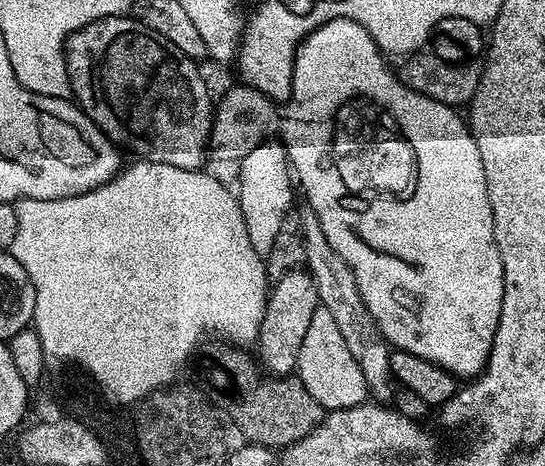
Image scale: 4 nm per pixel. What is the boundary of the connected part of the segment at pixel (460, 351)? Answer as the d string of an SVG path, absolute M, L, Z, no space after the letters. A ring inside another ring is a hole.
M334 19L320 25L305 37L304 42L296 48L296 55L292 62L292 96L290 103L283 106L279 113L275 102L269 100L264 93L259 93L252 86L243 83L236 83L233 89L228 89L224 93L224 98L217 100L212 114L212 136L210 138L210 153L220 161L239 162L247 155L250 148L248 137L256 137L265 129L268 135L276 135L280 132L279 140L285 146L290 147L290 165L294 170L295 180L304 188L304 193L308 196L307 208L316 214L318 223L322 231L326 231L326 239L330 239L330 247L346 259L346 267L354 271L354 283L358 283L358 291L362 295L362 303L366 303L366 311L374 315L374 323L378 323L380 333L389 346L406 351L410 355L418 355L438 367L453 373L457 379L472 379L476 374L484 369L484 364L488 361L490 347L494 339L494 331L498 327L498 315L502 311L502 287L504 286L504 276L502 275L502 259L498 255L498 247L494 239L494 215L490 211L490 197L486 191L486 171L482 171L482 155L478 155L478 143L472 137L472 130L468 128L465 118L460 117L455 108L450 105L443 105L434 99L420 94L411 87L405 85L399 76L387 65L385 54L377 49L374 39L358 23L350 19ZM352 93L368 93L368 97L376 97L376 101L384 101L396 117L400 117L400 125L404 125L404 137L412 141L412 149L408 145L400 145L400 153L340 153L340 169L344 169L344 161L348 161L348 169L352 169L352 157L356 157L356 169L360 173L392 173L388 181L340 181L340 173L332 169L332 161L328 161L328 133L332 133L332 117L340 117L338 107L344 97L352 97Z

